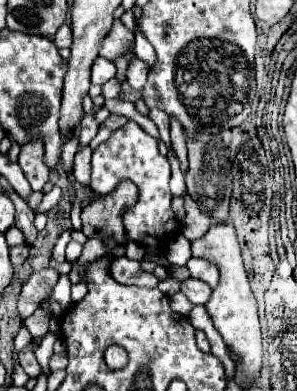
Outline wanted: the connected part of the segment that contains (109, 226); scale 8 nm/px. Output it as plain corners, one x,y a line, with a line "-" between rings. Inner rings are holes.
122,180
114,192
100,196
92,192
90,204
82,208
82,232
90,238
102,238
102,232
114,232
120,244
124,244
122,212
136,204
138,188
132,180

